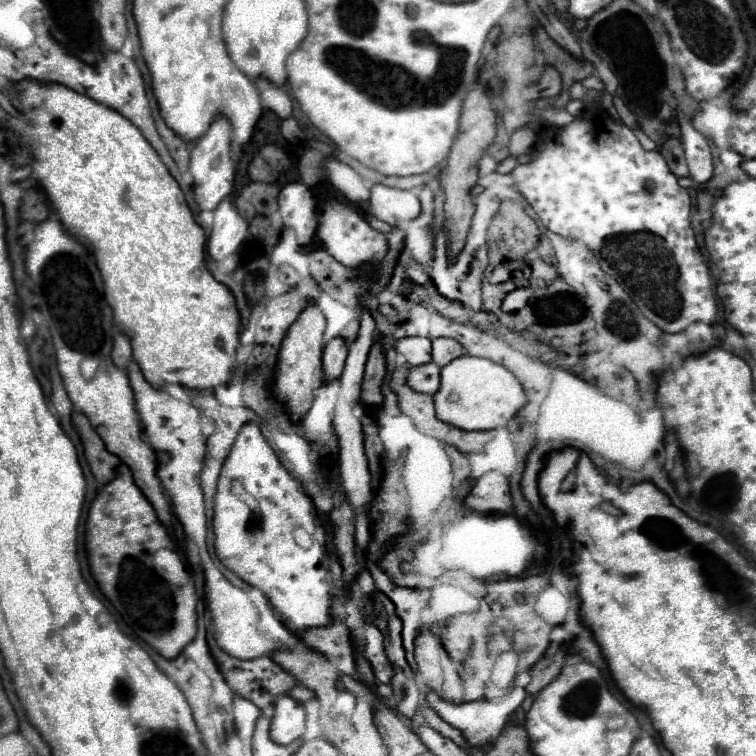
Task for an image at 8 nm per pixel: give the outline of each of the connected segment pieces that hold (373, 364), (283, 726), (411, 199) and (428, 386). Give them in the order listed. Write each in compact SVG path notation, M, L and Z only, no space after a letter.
M379 338L373 342L369 358L367 358L367 368L365 368L365 378L361 386L361 400L367 400L369 404L379 406L383 400L381 394L381 384L385 380L385 352L381 348Z
M281 696L275 702L275 716L271 720L271 738L277 744L293 744L305 734L307 712L305 706L295 702L291 696Z
M375 184L371 188L371 198L369 198L369 208L367 208L375 218L397 226L401 220L413 220L421 214L421 202L415 192L411 190L399 190L399 188L389 188L383 184Z
M433 362L423 364L423 366L415 366L409 372L407 384L415 390L415 392L423 392L423 394L435 394L439 390L439 372L441 368Z

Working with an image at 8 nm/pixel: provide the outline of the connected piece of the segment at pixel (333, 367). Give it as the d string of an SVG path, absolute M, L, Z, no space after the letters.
M333 338L327 342L325 350L323 350L323 372L325 372L325 380L335 380L341 376L343 372L343 364L347 358L347 340L345 338Z

